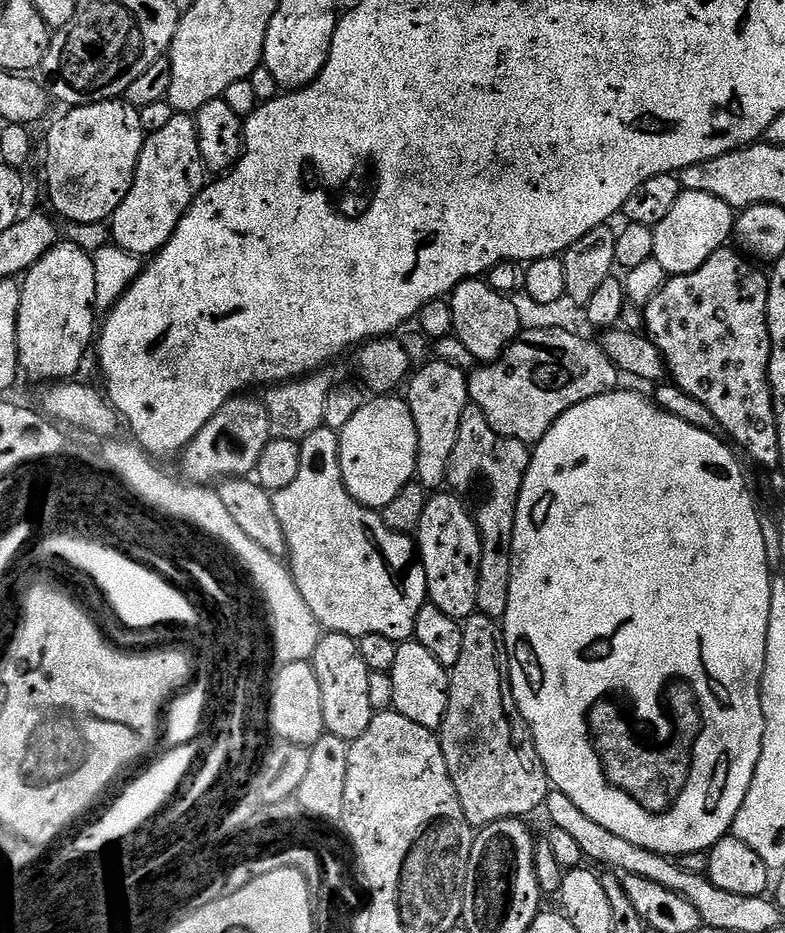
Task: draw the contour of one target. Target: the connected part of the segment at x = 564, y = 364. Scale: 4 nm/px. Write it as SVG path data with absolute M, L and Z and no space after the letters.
M534 329L525 331L522 338L509 344L506 351L497 360L477 367L468 376L468 399L486 414L490 426L498 434L511 440L535 446L574 406L586 402L590 398L604 396L607 392L617 391L619 380L622 380L620 369L614 366L612 359L605 354L599 343L586 340L583 335L568 333L562 329Z

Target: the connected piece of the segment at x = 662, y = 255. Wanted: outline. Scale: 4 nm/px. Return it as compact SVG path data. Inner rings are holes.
M681 191L674 210L654 229L654 258L669 277L690 274L734 236L734 209L722 198Z

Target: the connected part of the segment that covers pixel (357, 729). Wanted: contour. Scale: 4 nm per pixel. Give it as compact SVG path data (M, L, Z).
M328 632L321 635L310 663L316 671L318 686L322 686L325 733L349 742L366 734L374 713L370 706L370 672L360 653L359 643L346 634Z

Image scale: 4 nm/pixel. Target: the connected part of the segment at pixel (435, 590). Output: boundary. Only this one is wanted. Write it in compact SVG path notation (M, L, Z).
M444 494L429 499L414 540L418 545L418 559L426 570L428 600L438 606L442 614L450 614L450 618L463 622L476 612L482 542L468 505L455 494L440 495Z

